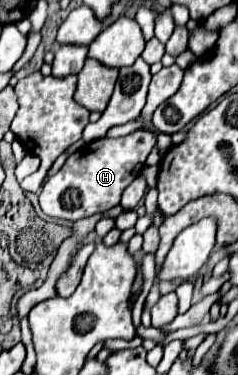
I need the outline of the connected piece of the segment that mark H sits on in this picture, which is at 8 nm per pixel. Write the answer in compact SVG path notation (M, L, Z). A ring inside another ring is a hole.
M137 130L123 138L101 138L97 142L85 144L81 150L67 158L57 174L47 178L39 194L41 210L51 218L69 222L107 212L119 204L123 190L141 174L153 146L155 136L147 130Z

